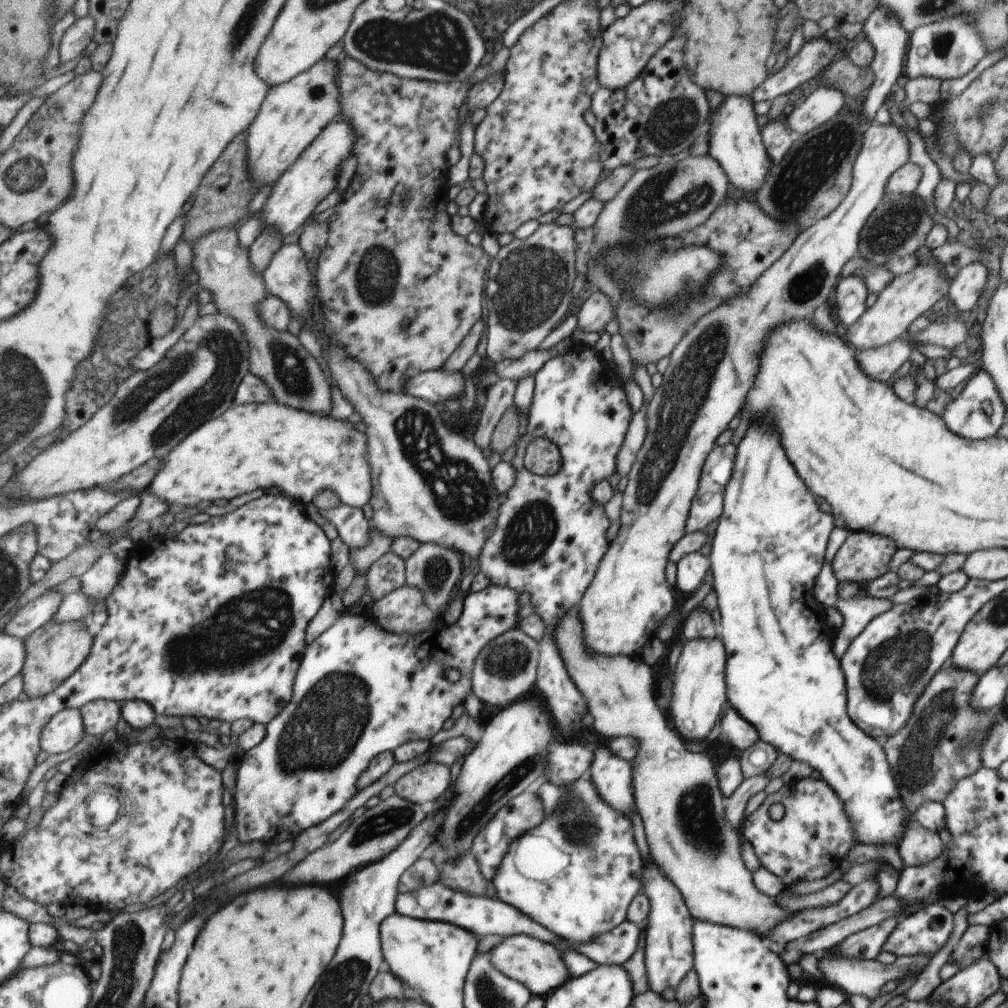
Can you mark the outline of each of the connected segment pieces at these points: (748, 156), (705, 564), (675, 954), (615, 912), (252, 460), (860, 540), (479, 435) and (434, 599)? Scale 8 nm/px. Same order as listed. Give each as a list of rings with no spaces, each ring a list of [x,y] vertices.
[[[725,97],[724,103],[712,119],[709,119],[711,126],[710,150],[712,159],[716,159],[720,167],[727,174],[728,183],[734,188],[746,194],[755,194],[765,184],[766,174],[770,174],[770,166],[773,160],[770,152],[766,152],[767,146],[763,142],[761,131],[756,124],[756,114],[754,114],[754,102],[748,97]]]
[[[698,551],[684,556],[677,566],[677,591],[684,594],[684,597],[694,595],[694,592],[703,586],[706,572],[711,571],[709,558]]]
[[[650,862],[645,871],[645,894],[652,904],[648,916],[648,946],[646,946],[646,978],[652,992],[662,994],[666,988],[678,988],[682,978],[692,970],[692,916],[678,888],[669,882]]]
[[[580,776],[566,786],[556,786],[546,780],[540,786],[538,796],[544,802],[546,818],[538,828],[522,834],[510,846],[510,852],[504,856],[504,862],[493,882],[500,900],[508,902],[510,906],[514,904],[516,910],[547,927],[559,938],[574,944],[592,943],[628,920],[631,903],[642,890],[644,868],[634,842],[633,825],[603,802],[594,790],[594,784],[588,780],[590,777]]]
[[[277,401],[237,405],[191,433],[162,459],[163,468],[148,492],[172,505],[187,508],[198,507],[206,501],[234,500],[242,494],[272,486],[295,501],[309,505],[323,489],[331,489],[338,492],[345,504],[363,509],[374,499],[374,476],[372,467],[367,464],[366,442],[364,434],[344,420],[320,418]]]
[[[850,531],[848,538],[842,544],[832,562],[833,572],[835,573],[833,579],[837,579],[839,583],[845,581],[858,583],[859,594],[866,596],[865,590],[869,583],[888,572],[886,566],[894,556],[894,552],[896,552],[896,544],[890,538],[884,538],[884,536],[878,536],[878,534],[870,534],[870,532]]]
[[[518,374],[497,377],[489,384],[489,391],[483,393],[482,410],[479,414],[477,427],[472,432],[473,442],[480,449],[488,449],[491,439],[502,416],[508,408],[515,405],[515,391],[517,388]]]
[[[422,543],[406,560],[406,584],[408,587],[415,587],[423,595],[427,606],[441,617],[443,611],[450,605],[454,586],[462,580],[463,570],[462,555],[457,551],[437,543]]]

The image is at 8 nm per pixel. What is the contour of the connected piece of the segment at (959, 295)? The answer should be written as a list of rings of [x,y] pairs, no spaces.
[[[981,263],[966,266],[952,281],[949,298],[962,314],[970,312],[983,298],[988,282],[988,270]]]

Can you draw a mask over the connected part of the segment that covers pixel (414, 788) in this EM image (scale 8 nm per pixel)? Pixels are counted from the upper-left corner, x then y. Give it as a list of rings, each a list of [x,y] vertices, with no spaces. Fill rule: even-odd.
[[[429,761],[404,774],[393,784],[394,794],[414,804],[438,801],[452,782],[451,766]]]

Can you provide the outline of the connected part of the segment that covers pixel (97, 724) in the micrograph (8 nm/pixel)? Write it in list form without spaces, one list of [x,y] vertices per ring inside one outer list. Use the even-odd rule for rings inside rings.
[[[100,699],[87,704],[82,710],[89,734],[104,736],[108,730],[117,728],[122,718],[122,703]]]

